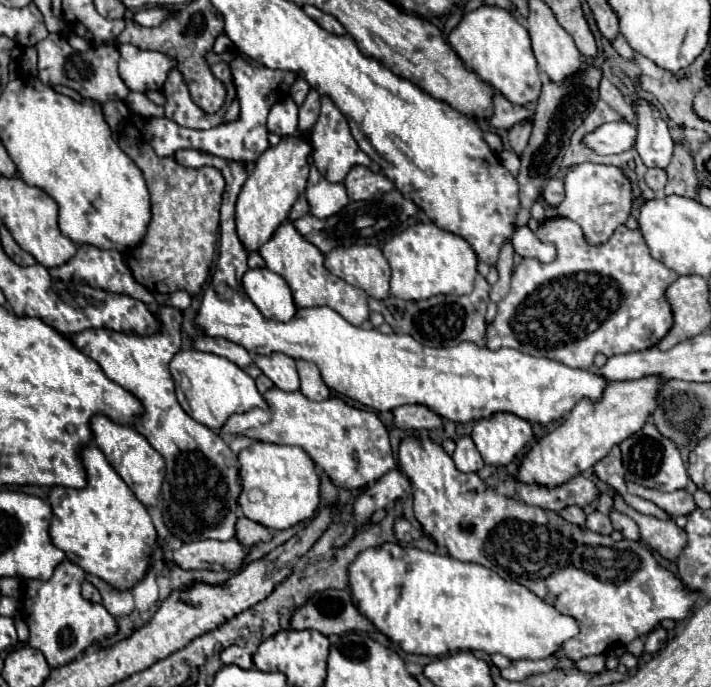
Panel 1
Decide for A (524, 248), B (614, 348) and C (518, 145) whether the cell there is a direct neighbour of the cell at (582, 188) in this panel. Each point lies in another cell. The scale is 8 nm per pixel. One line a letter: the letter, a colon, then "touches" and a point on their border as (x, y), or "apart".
A: apart
B: touches (584, 234)
C: apart

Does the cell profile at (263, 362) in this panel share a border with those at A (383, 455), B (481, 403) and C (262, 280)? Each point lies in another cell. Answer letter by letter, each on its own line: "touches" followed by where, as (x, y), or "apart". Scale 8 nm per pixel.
A: touches (286, 391)
B: touches (274, 352)
C: apart

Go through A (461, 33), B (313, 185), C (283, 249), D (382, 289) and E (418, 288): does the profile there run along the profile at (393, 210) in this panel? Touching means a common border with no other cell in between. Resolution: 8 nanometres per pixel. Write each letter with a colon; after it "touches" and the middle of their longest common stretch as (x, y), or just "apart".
A: apart
B: touches (331, 215)
C: touches (306, 239)
D: touches (353, 245)
E: touches (393, 235)

